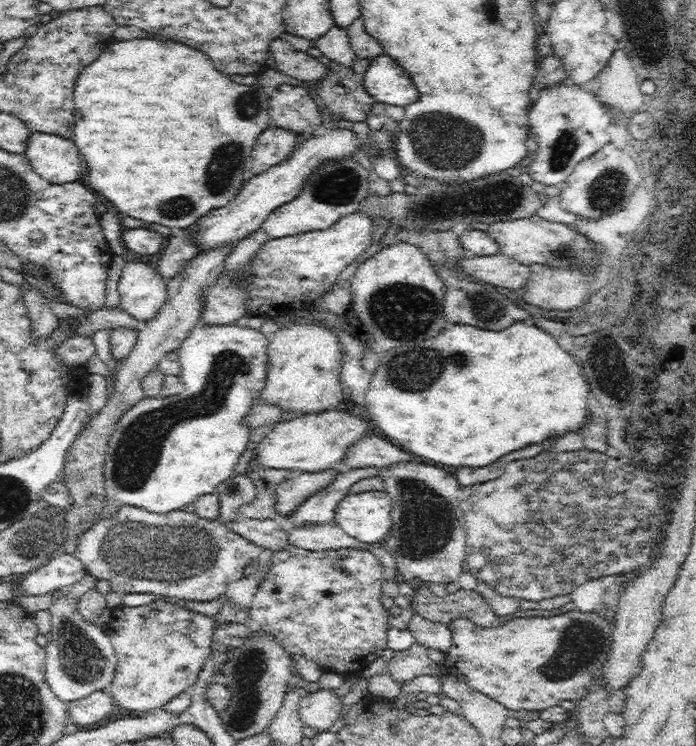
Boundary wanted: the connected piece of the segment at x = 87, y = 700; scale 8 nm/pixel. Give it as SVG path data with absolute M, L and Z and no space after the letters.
M108 689L95 690L77 701L67 701L67 705L68 719L80 725L80 728L90 728L102 718L114 716L116 712L116 702Z

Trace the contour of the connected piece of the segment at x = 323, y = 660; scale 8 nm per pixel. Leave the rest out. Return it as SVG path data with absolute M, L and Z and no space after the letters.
M289 545L272 554L270 572L252 600L249 619L257 630L273 636L284 650L303 655L319 664L324 672L359 674L368 664L380 658L387 648L386 632L390 627L391 613L380 603L383 582L382 566L368 549L311 551Z

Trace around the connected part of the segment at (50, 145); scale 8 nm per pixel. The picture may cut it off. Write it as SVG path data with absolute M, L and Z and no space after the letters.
M31 132L24 153L32 168L48 182L60 185L83 180L78 150L72 140L57 134Z

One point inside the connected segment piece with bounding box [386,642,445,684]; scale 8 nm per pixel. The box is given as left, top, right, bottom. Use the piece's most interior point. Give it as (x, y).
(405, 665)

